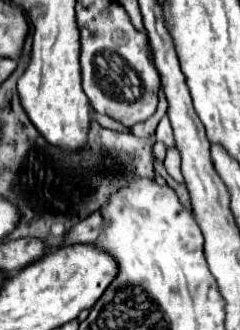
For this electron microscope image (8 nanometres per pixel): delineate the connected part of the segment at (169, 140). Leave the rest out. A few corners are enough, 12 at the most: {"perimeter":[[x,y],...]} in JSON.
{"perimeter":[[167,114],[157,126],[157,140],[173,146],[173,128]]}

